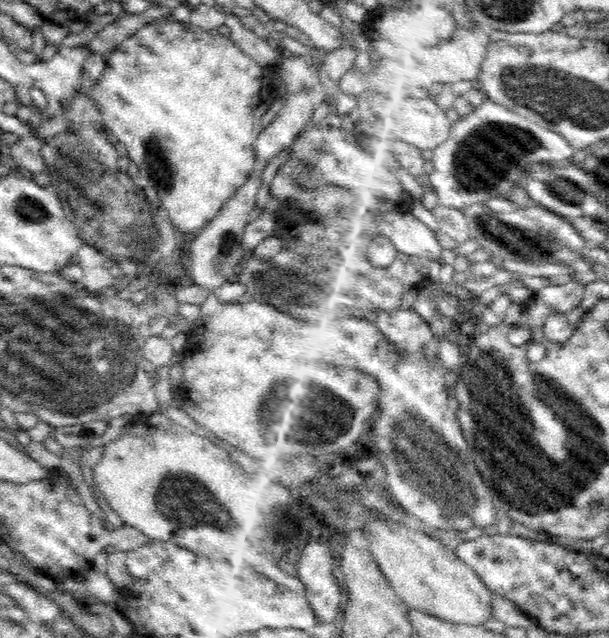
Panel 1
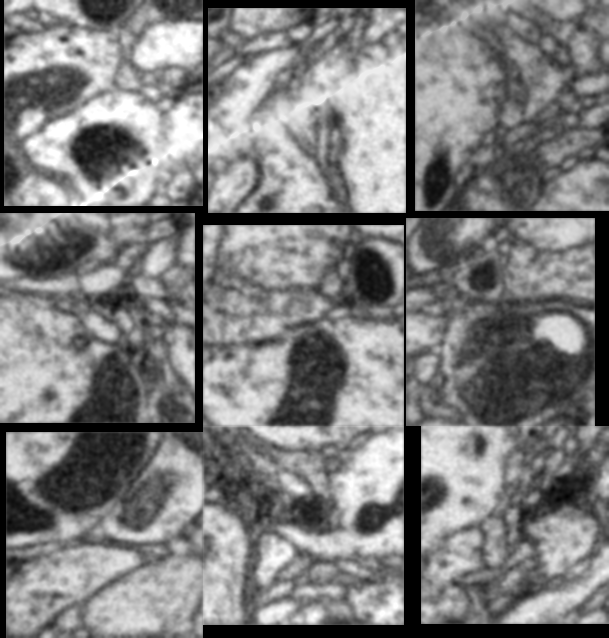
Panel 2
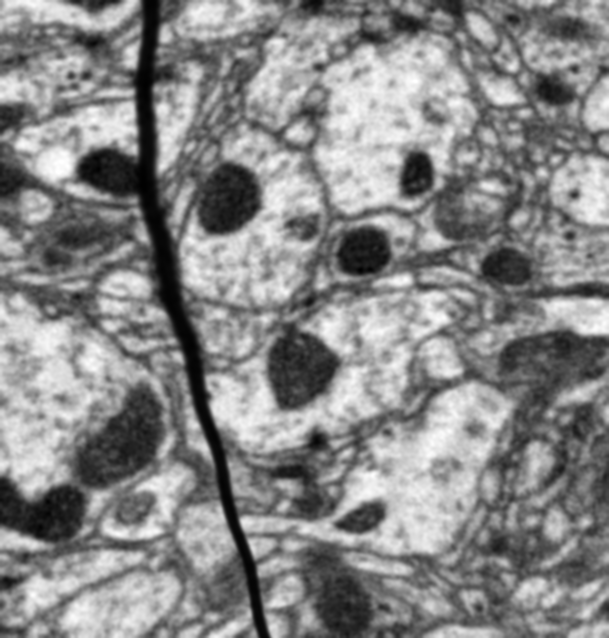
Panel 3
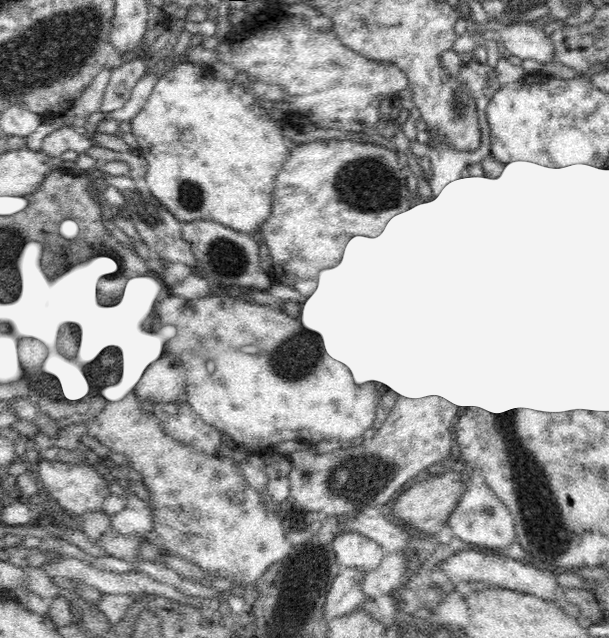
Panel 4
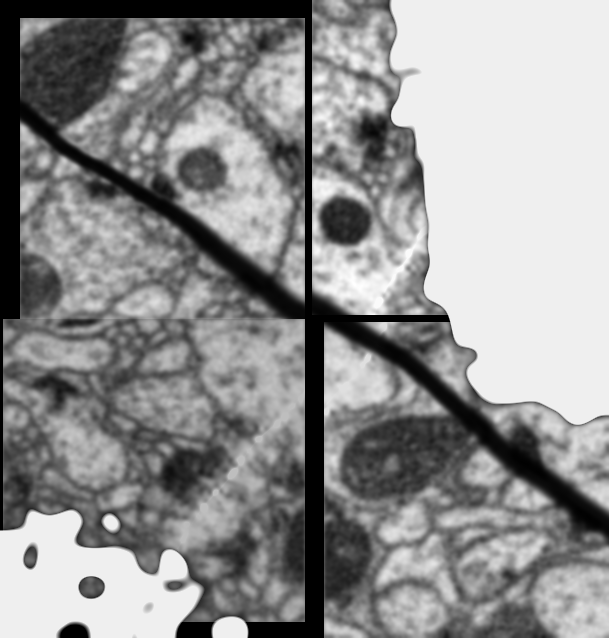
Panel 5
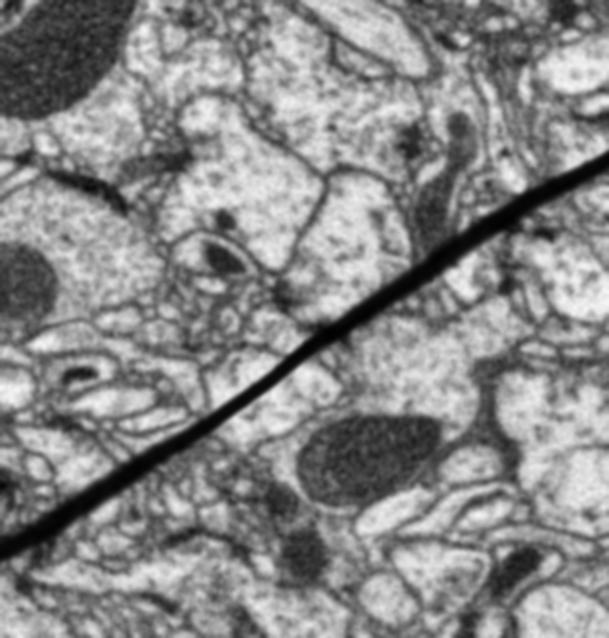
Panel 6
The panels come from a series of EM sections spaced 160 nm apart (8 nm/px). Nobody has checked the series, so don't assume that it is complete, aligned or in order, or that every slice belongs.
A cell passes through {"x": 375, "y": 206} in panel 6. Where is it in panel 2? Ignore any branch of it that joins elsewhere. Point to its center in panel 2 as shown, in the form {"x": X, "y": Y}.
{"x": 279, "y": 238}

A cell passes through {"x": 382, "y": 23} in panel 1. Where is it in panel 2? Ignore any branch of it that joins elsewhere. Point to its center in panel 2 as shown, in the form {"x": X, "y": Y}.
{"x": 182, "y": 44}

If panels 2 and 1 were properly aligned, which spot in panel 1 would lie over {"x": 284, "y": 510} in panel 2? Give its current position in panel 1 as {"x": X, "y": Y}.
{"x": 320, "y": 515}

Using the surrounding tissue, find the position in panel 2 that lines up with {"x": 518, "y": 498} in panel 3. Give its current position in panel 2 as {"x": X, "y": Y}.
{"x": 531, "y": 486}

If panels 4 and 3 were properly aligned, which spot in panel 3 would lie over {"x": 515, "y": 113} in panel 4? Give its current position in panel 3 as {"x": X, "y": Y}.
{"x": 122, "y": 125}

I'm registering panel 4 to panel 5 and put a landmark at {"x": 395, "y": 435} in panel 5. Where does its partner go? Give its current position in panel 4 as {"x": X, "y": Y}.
{"x": 365, "y": 455}

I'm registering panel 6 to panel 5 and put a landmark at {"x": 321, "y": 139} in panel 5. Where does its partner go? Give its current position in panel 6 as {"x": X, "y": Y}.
{"x": 338, "y": 141}

